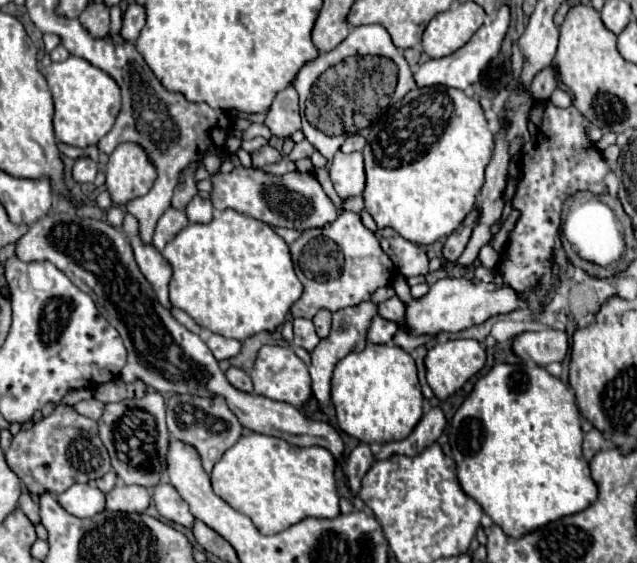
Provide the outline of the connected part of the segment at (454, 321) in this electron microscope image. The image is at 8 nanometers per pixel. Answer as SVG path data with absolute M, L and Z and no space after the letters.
M397 276L395 294L405 304L405 320L403 328L407 328L409 334L439 334L439 332L459 332L473 324L483 324L489 316L495 314L507 314L517 308L521 302L517 292L509 286L495 286L495 284L483 284L477 280L467 278L443 278L437 280L429 292L421 298L413 298L409 292L409 286L405 282L405 276Z

